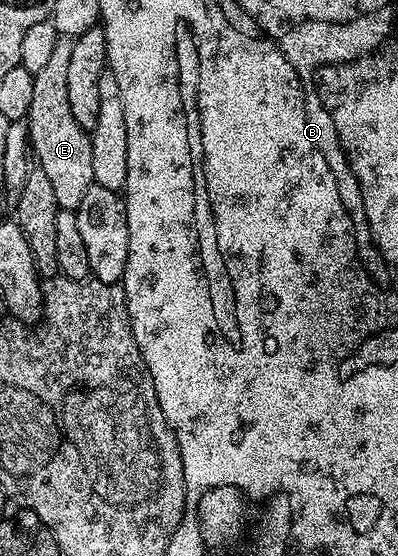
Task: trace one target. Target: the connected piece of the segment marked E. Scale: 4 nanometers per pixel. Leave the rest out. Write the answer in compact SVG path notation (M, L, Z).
M60 37L57 45L53 45L49 62L34 75L33 101L29 104L25 122L27 132L31 134L31 151L37 166L45 169L45 177L49 177L53 185L60 211L75 212L95 178L91 136L81 129L81 125L77 125L77 121L73 121L73 112L69 109L65 77L69 74L69 57L72 53L73 42L70 38Z

